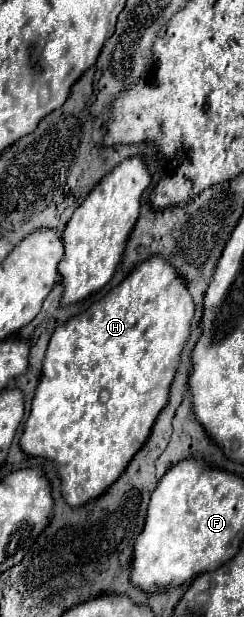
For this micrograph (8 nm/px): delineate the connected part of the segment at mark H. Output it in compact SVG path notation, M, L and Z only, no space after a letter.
M152 257L152 259L140 263L106 297L102 297L100 301L90 305L90 309L86 309L84 313L80 313L80 315L68 319L66 323L62 323L52 333L48 349L46 349L46 357L44 357L44 363L42 363L42 377L40 377L40 383L38 383L38 387L34 391L32 409L30 409L30 415L28 415L26 423L24 423L24 431L22 431L22 437L20 437L20 449L30 457L42 457L42 459L54 461L56 471L58 471L58 475L62 479L62 495L64 495L64 499L66 499L66 503L70 507L80 507L80 505L86 505L92 499L98 499L126 471L126 467L132 461L132 457L146 443L158 413L168 403L170 385L172 385L174 375L176 375L180 353L182 353L184 343L188 341L188 335L190 335L192 317L194 317L194 301L192 301L192 297L190 297L190 293L188 293L188 289L184 285L184 281L178 277L178 273L174 273L174 269L170 269L170 263L166 263L162 257Z

